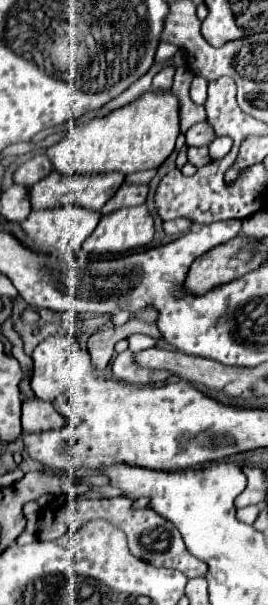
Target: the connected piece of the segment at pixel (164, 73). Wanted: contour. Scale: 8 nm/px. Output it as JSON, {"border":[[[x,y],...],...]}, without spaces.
{"border":[[[168,66],[164,70],[160,70],[154,80],[152,80],[152,88],[154,90],[170,90],[172,88],[172,78],[174,78],[174,68]]]}

